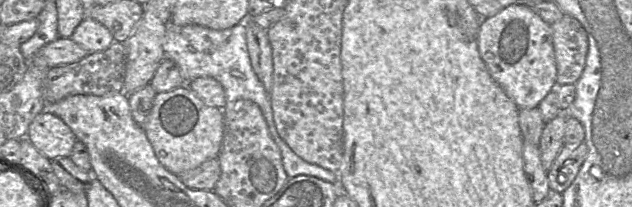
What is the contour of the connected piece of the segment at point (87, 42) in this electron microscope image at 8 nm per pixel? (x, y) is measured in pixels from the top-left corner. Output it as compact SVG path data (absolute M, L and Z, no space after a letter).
M84 18L70 38L88 53L104 51L115 42L111 32L91 18Z

